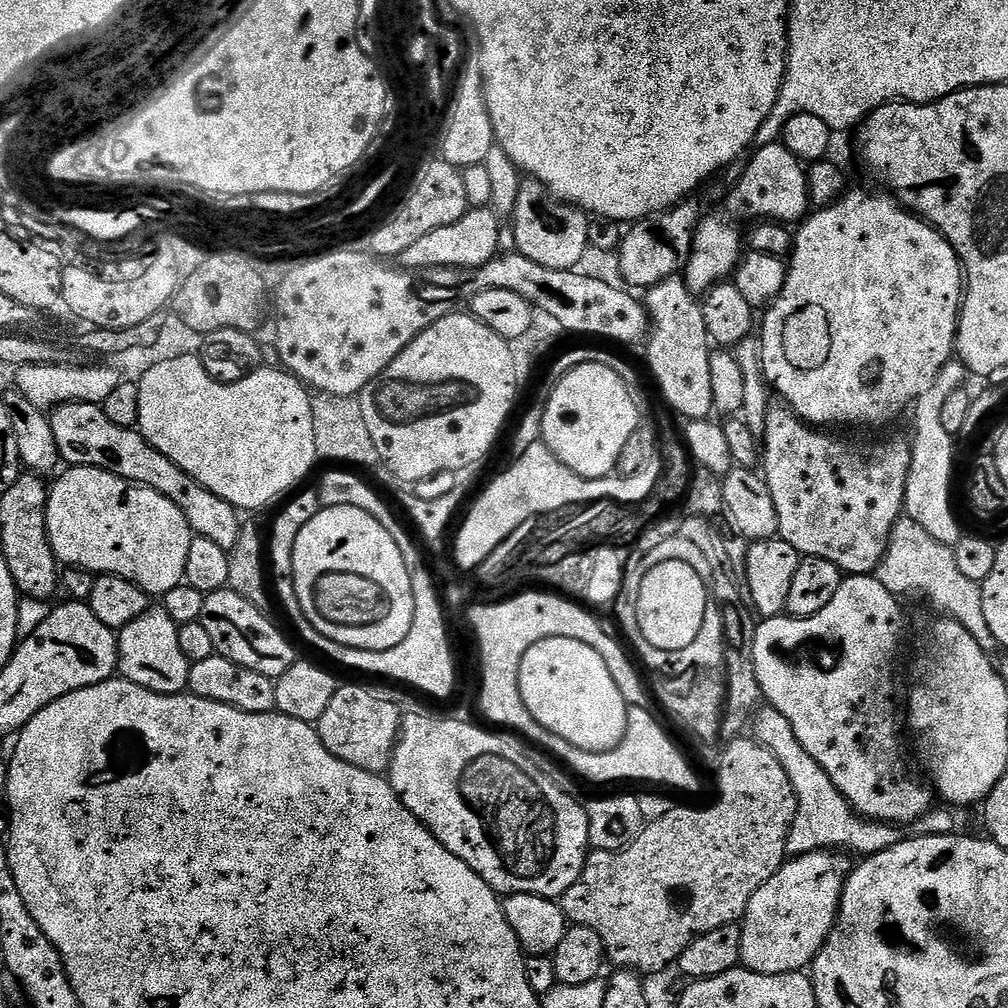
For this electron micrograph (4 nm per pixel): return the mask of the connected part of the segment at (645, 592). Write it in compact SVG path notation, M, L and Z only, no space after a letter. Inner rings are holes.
M662 562L654 566L654 570L644 572L637 600L636 625L646 636L647 642L659 650L680 651L700 639L700 631L706 618L706 606L710 602L707 587L709 588L709 585L704 577L699 576L693 566L684 562Z

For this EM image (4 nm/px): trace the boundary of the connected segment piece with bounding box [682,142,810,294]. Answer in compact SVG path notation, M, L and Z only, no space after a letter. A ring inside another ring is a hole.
M783 142L756 148L751 156L752 161L745 166L740 181L733 186L732 193L724 204L724 213L721 216L705 215L696 228L692 253L682 273L691 292L706 294L716 284L727 281L736 271L742 247L740 248L740 232L732 225L732 220L783 222L792 226L809 215L808 174L801 160L790 154Z

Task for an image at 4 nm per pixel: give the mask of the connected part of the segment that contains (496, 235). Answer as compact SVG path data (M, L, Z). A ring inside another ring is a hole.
M491 207L474 208L458 222L450 222L450 226L442 226L442 230L434 230L424 235L419 242L414 242L398 257L399 267L409 270L421 268L481 268L486 262L495 260L500 248L500 220L492 213Z

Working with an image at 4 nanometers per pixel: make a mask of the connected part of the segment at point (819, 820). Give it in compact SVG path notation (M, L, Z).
M761 707L755 713L754 728L755 724L755 740L770 750L778 762L782 762L782 770L786 770L786 778L790 778L790 786L794 786L796 817L786 838L786 853L789 857L825 850L843 850L845 853L857 852L857 857L863 858L890 850L890 846L900 841L902 832L899 827L882 824L879 820L867 820L850 807L834 782L830 782L830 774L826 774L826 770L822 770L822 766L818 766L818 762L814 762L806 750L802 750L802 742L794 738L794 726L790 726L790 722L786 722L786 718L782 718L776 708Z

